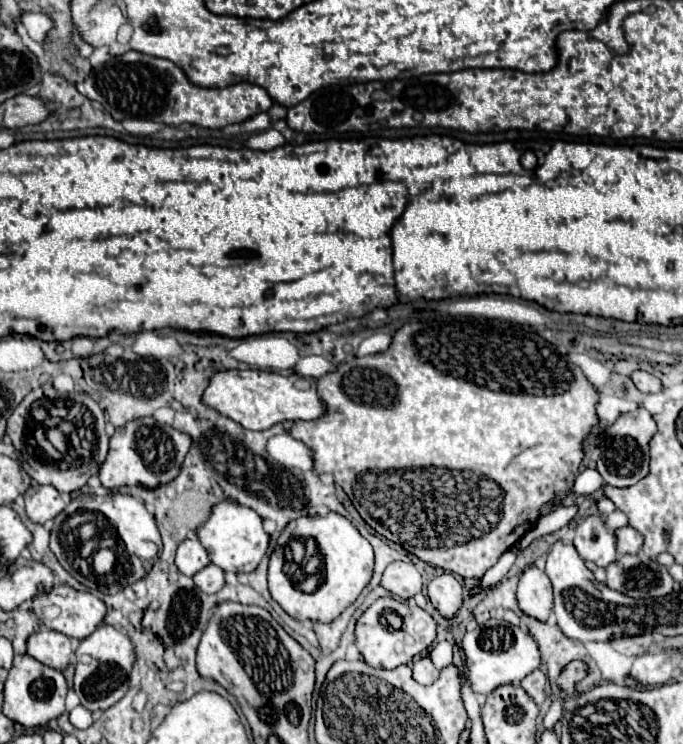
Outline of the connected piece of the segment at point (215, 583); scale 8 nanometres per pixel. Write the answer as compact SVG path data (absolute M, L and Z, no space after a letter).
M207 564L203 570L199 570L193 576L193 582L205 592L205 594L215 594L223 588L225 584L225 576L223 570L219 570L215 564Z

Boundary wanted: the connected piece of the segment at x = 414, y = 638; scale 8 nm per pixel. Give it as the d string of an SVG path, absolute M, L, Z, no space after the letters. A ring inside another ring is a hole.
M383 596L375 600L357 620L355 624L355 646L361 652L363 660L373 668L397 668L401 664L411 664L411 658L431 646L435 640L435 620L419 606L409 606L405 602L393 600L389 596ZM391 612L395 612L401 618L401 624L397 628L391 626L389 618Z

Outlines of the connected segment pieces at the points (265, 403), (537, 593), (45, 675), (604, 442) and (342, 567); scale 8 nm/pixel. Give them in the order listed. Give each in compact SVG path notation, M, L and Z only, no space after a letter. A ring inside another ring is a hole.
M253 368L215 372L209 378L201 402L249 430L267 430L273 424L287 420L315 420L325 412L325 406L317 396L317 386L313 378L305 378L299 374L283 376L279 372Z
M531 564L523 570L517 586L517 602L519 608L537 618L537 620L547 620L551 610L553 610L553 590L547 574Z
M27 654L15 656L3 688L3 714L25 728L47 726L49 720L55 720L65 712L67 690L61 670L45 666Z
M637 406L633 412L621 414L609 428L605 428L599 434L599 446L603 450L603 458L607 462L607 476L605 482L625 488L633 486L637 480L645 478L649 472L649 440L657 432L657 426L651 418L651 414L643 408Z
M341 514L303 516L289 522L269 558L269 592L295 620L331 622L369 584L373 574L373 548ZM315 578L315 580L305 580ZM305 582L305 584L303 584Z

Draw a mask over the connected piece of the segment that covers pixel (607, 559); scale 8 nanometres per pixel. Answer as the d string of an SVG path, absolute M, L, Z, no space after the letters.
M587 516L575 528L573 544L583 560L591 560L599 568L615 562L615 536L605 528L601 516Z

